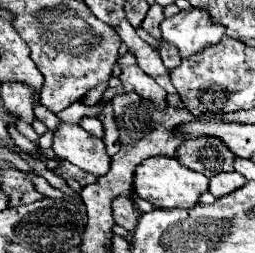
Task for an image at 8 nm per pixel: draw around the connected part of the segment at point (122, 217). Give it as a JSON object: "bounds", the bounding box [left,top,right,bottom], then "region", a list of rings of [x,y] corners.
{"bounds":[112,197,140,231],"region":[[[118,197],[112,205],[112,213],[114,213],[114,221],[118,225],[122,225],[128,231],[134,231],[140,219],[140,213],[134,209],[134,203],[130,197]]]}

